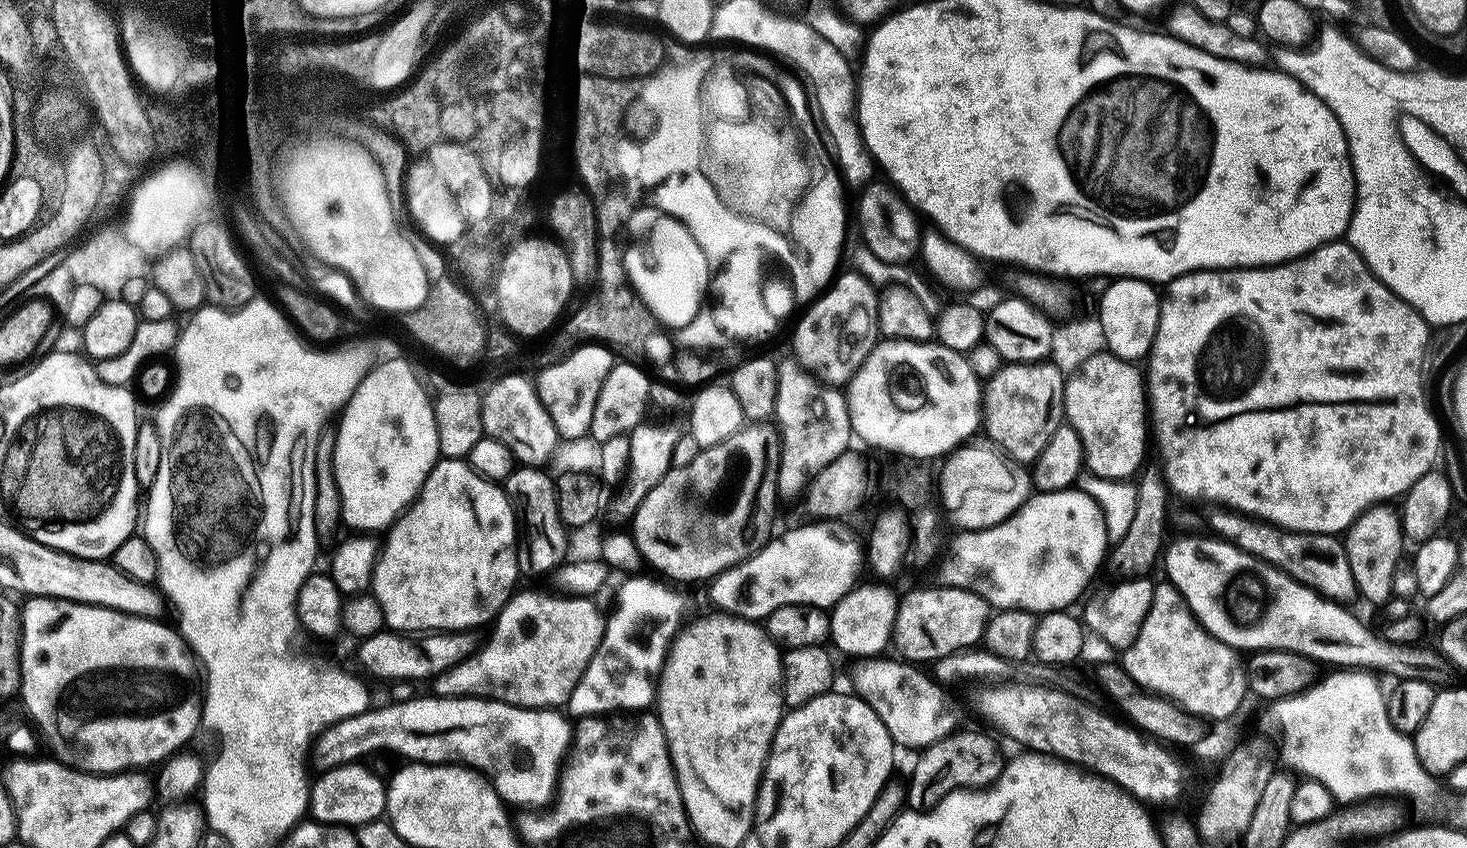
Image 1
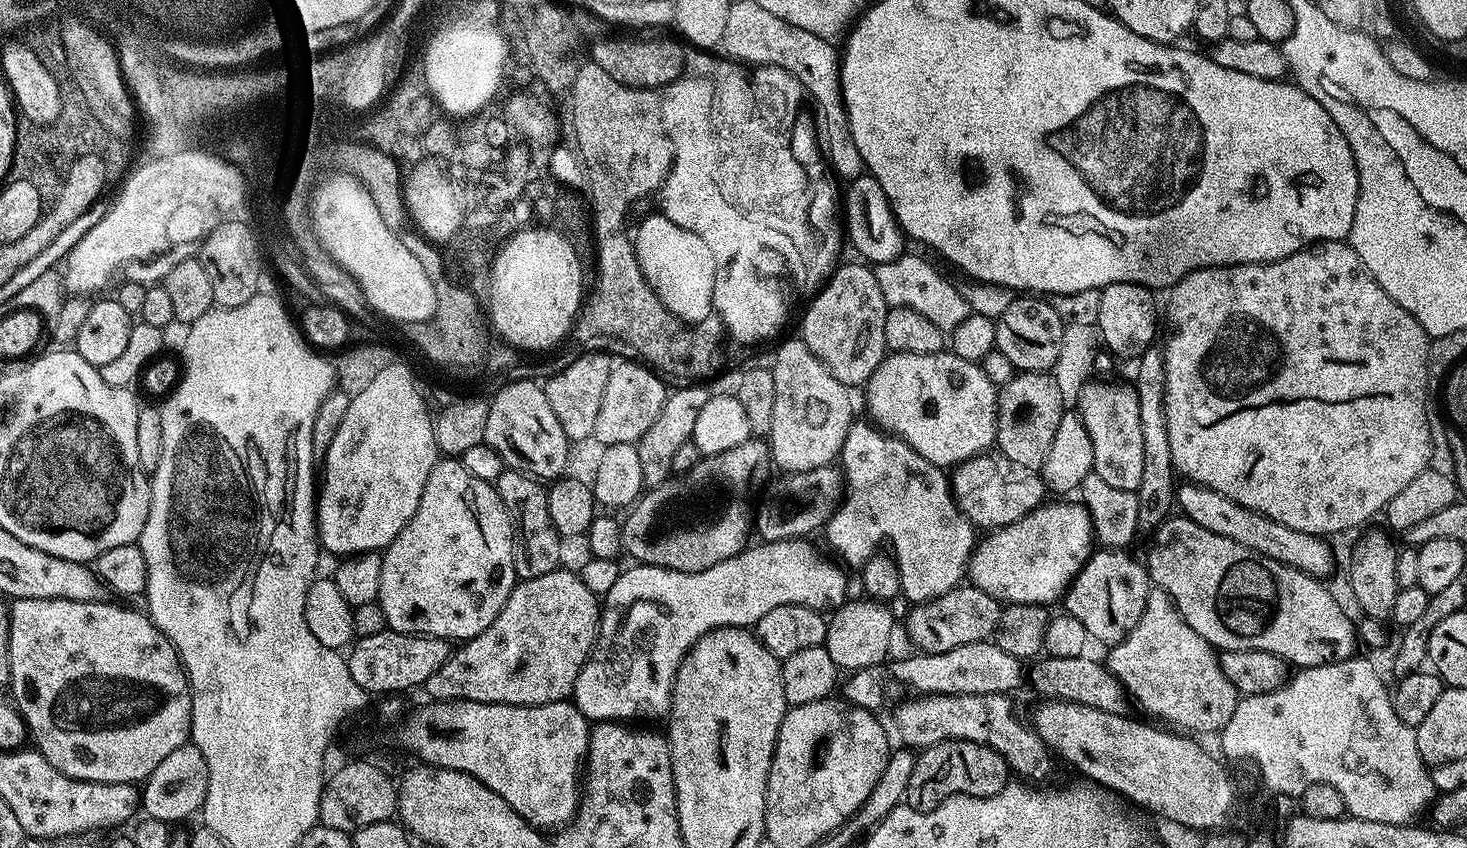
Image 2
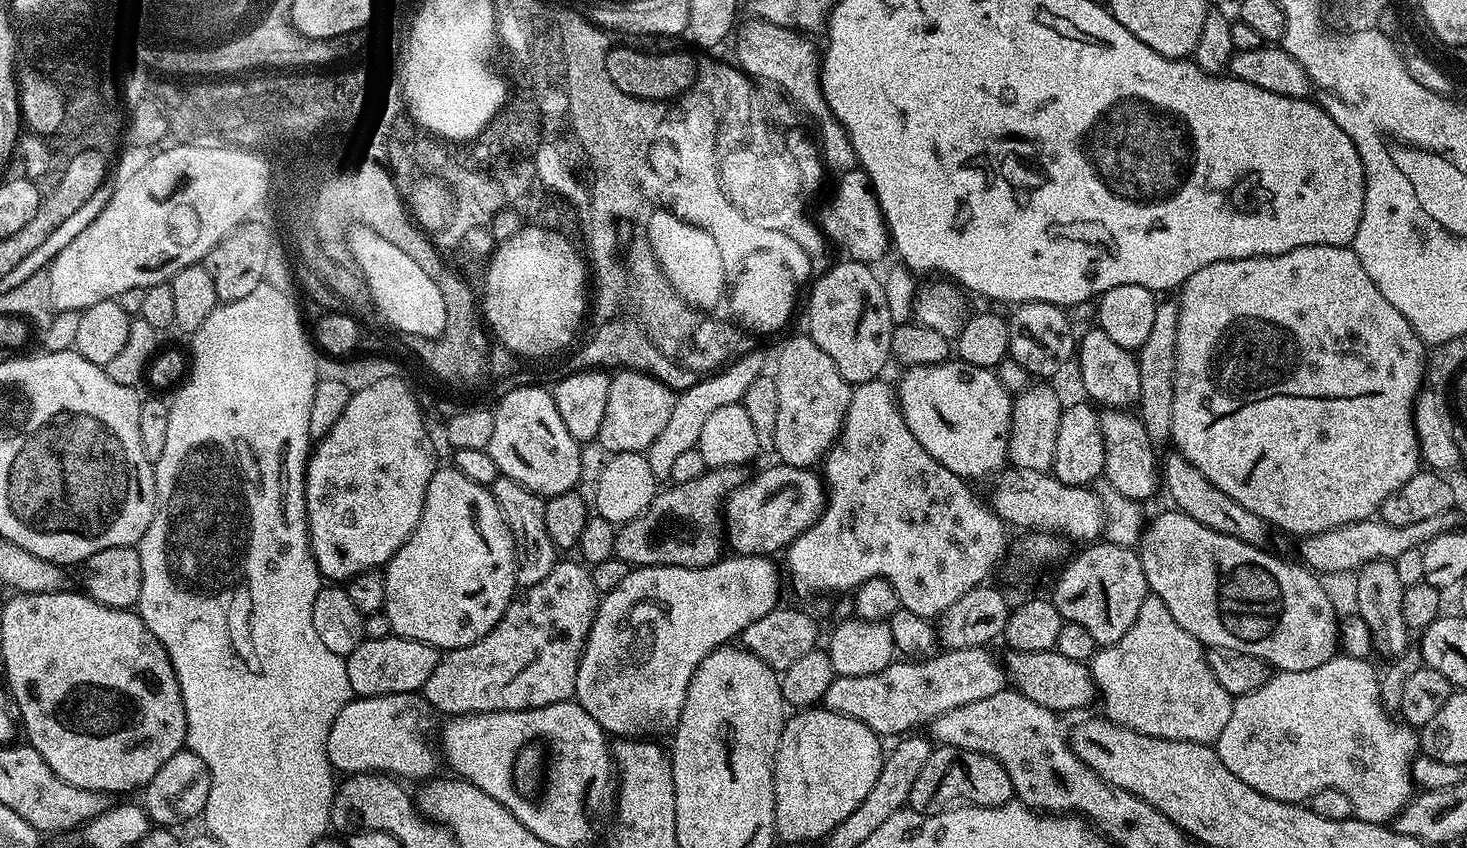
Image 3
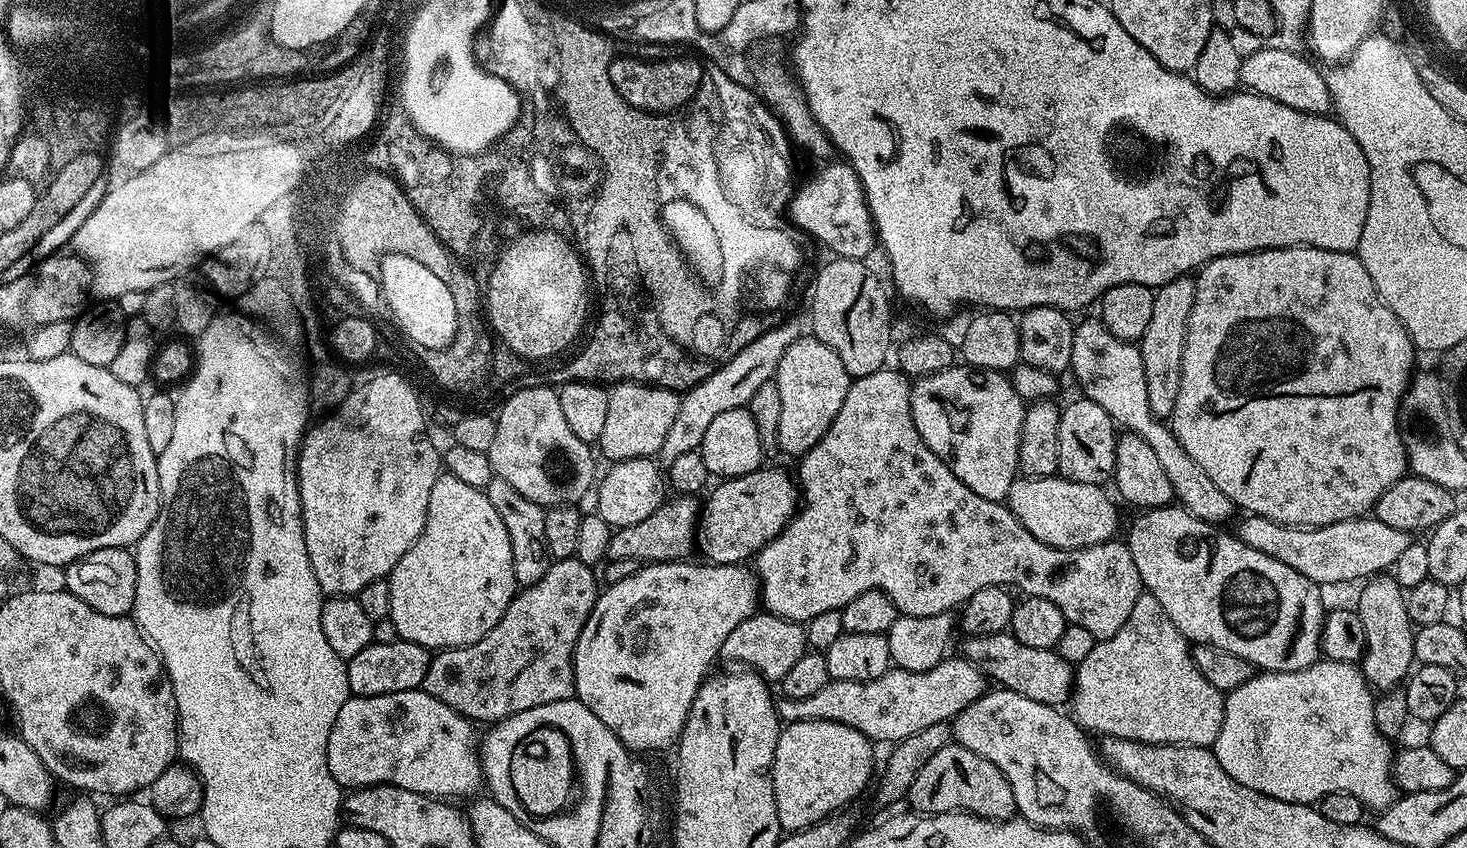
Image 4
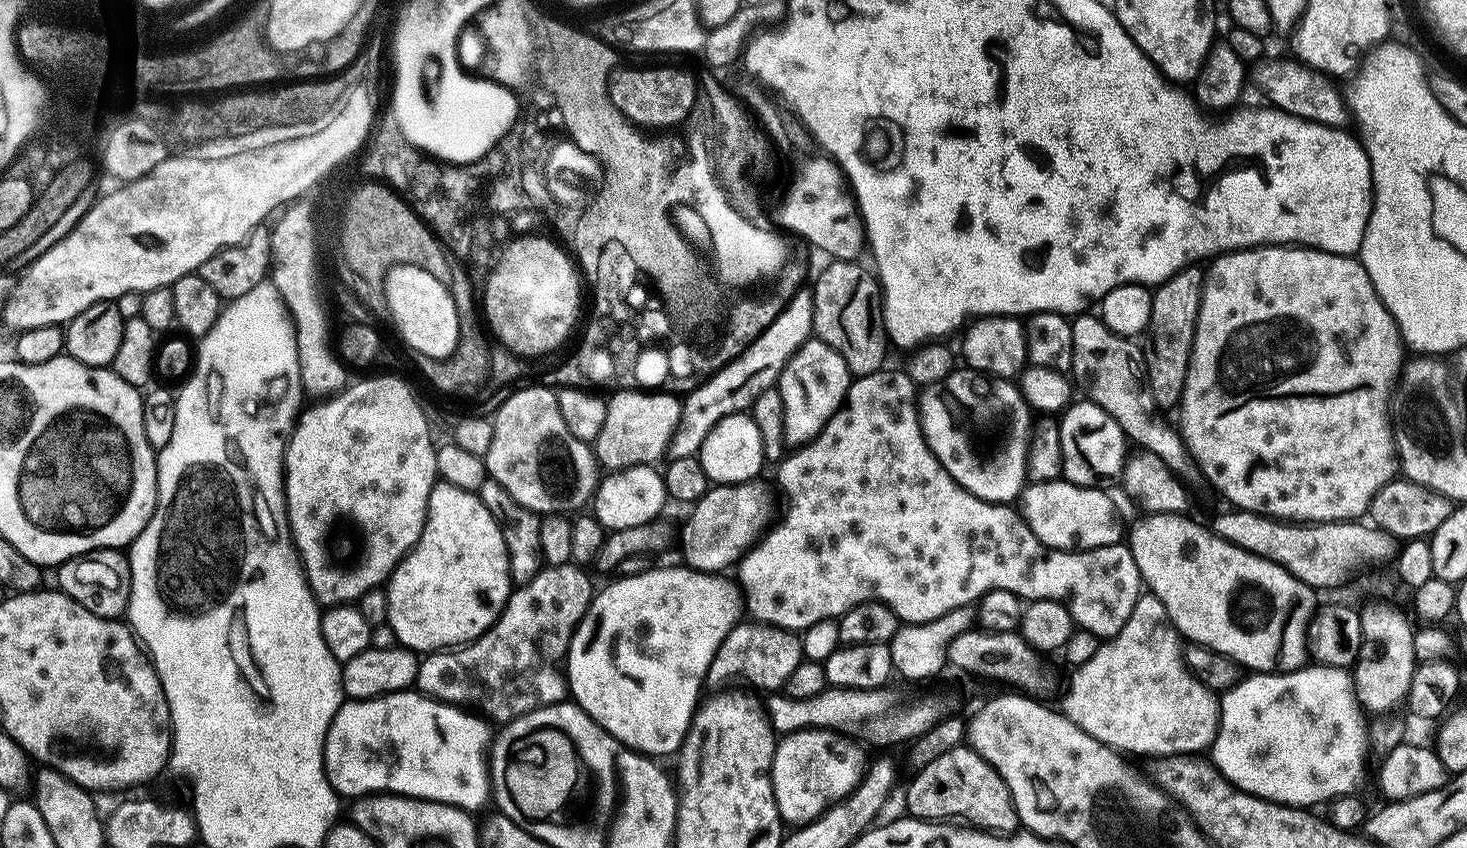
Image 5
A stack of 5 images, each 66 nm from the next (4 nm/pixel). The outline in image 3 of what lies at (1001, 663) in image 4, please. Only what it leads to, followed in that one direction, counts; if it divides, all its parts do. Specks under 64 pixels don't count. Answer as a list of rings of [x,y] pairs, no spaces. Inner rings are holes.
[[[1013,652],[1002,660],[1006,680],[1015,691],[1020,692],[1030,702],[1038,702],[1038,706],[1046,706],[1046,710],[1057,714],[1076,712],[1087,706],[1091,700],[1097,699],[1096,684],[1092,681],[1091,667],[1083,660],[1066,658],[1066,654],[1050,652]]]

